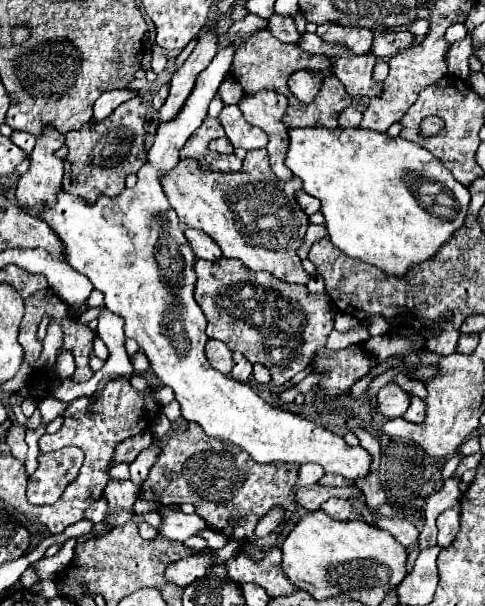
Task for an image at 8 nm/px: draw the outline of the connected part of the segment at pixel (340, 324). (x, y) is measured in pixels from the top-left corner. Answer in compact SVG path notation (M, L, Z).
M336 314L334 318L334 329L346 332L359 323L359 320L350 314Z

